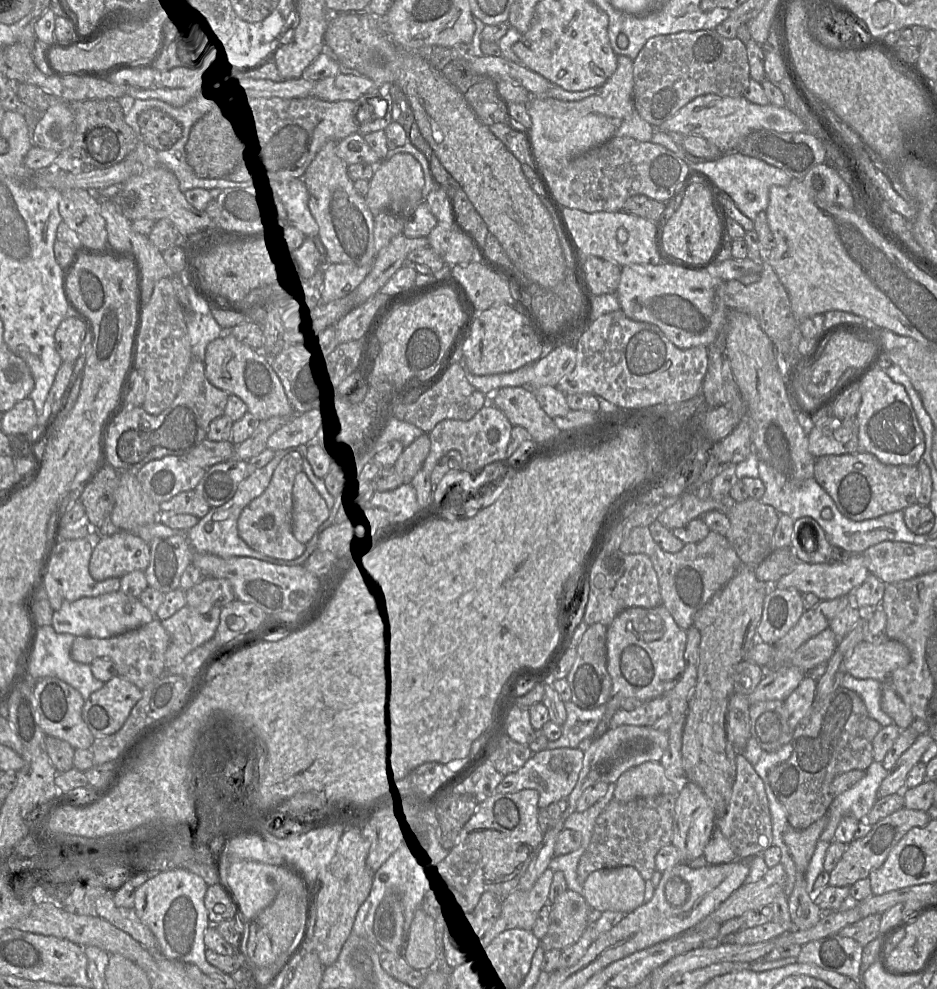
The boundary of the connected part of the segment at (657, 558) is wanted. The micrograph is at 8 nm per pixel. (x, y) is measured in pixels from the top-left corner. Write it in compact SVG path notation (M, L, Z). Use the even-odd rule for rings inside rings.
M637 527L622 542L620 550L624 554L645 554L650 558L658 576L662 605L686 632L693 626L694 615L733 578L742 565L726 536L714 531L700 542L685 544L679 552L668 553L654 541L648 527Z

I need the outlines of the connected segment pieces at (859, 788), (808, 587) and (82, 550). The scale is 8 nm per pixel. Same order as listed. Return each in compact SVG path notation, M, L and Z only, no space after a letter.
M873 761L858 783L834 797L827 810L828 821L820 839L828 843L834 841L836 828L844 816L853 816L859 821L866 820L878 800L878 789L888 773L882 763Z
M852 554L845 562L830 561L821 564L809 564L796 562L793 568L782 576L774 587L779 589L796 589L800 593L813 593L820 601L833 600L841 596L852 595L852 592L860 586L870 575L862 554Z
M91 538L60 540L50 552L43 572L41 586L44 585L50 605L54 611L64 602L72 602L83 597L96 597L120 591L120 578L96 581L89 573L89 561L94 547Z

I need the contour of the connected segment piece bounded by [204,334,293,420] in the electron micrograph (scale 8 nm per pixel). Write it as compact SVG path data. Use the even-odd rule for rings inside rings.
M225 334L211 341L204 358L206 377L215 387L235 395L245 402L248 411L258 420L273 416L293 416L283 385L270 364L270 358Z

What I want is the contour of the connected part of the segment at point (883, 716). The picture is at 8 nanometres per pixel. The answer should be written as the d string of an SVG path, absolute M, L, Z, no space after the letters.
M846 673L840 685L857 693L863 700L870 718L879 722L882 727L895 724L881 708L882 683L875 679L858 679Z

